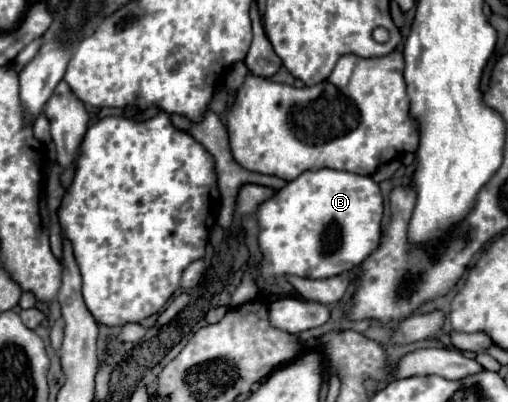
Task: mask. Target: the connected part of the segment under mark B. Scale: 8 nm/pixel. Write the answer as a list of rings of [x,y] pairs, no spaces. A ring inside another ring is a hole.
[[[336,169],[306,171],[294,181],[288,181],[284,189],[280,189],[272,199],[264,201],[258,207],[260,221],[258,241],[264,255],[258,269],[266,277],[266,281],[274,281],[276,277],[284,275],[324,279],[350,271],[358,267],[378,247],[382,213],[384,213],[382,193],[370,177]]]

